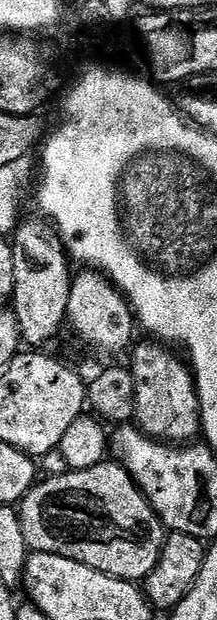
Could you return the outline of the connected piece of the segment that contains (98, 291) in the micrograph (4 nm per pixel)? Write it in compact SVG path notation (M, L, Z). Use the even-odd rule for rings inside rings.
M85 269L82 272L82 275L72 276L71 297L67 301L65 314L68 330L73 330L74 337L97 355L124 356L134 342L133 308L130 307L128 299L100 271Z

